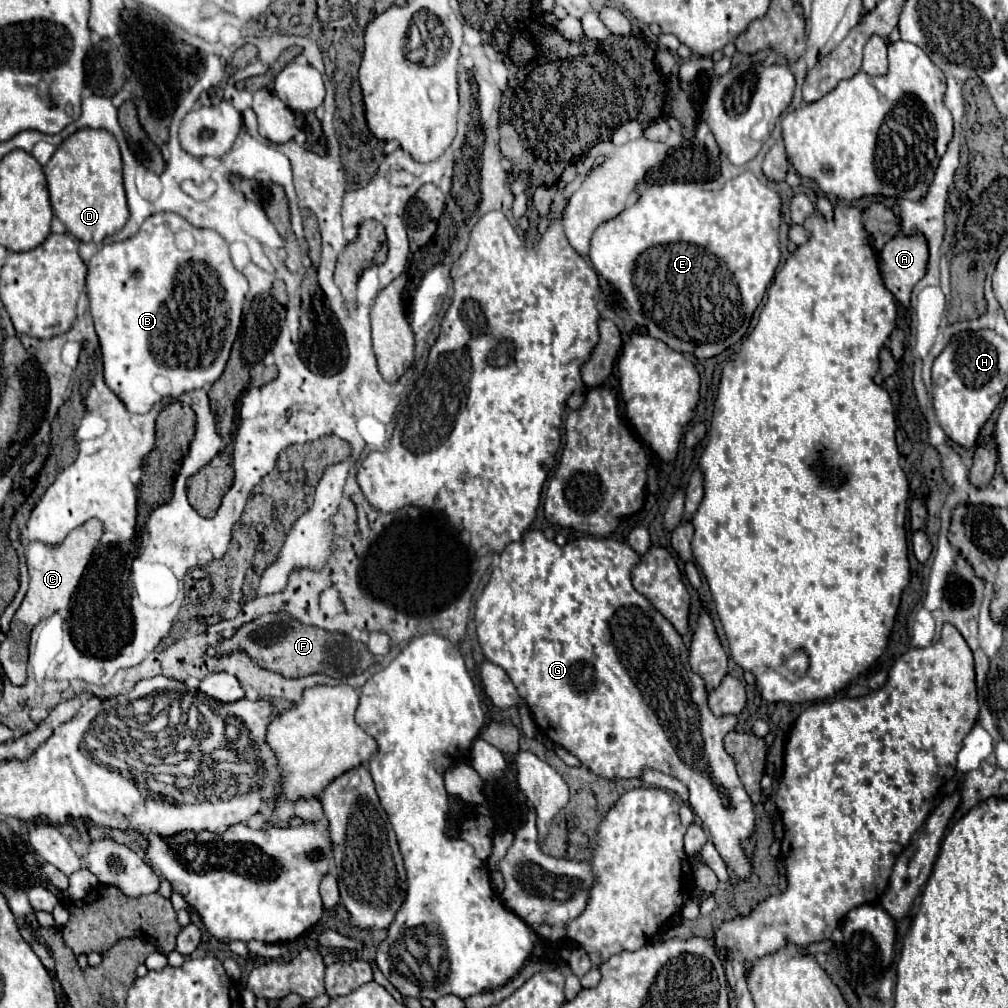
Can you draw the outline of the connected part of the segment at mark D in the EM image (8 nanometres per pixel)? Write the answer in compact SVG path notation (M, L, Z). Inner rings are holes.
M81 128L65 138L45 166L45 178L53 212L75 238L101 244L105 236L113 236L125 226L129 210L123 190L121 154L111 132Z

